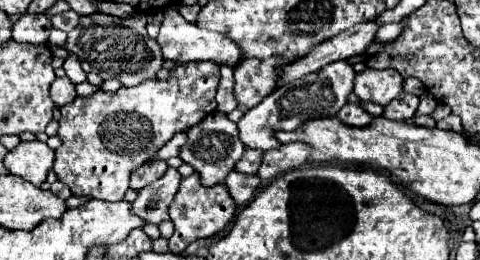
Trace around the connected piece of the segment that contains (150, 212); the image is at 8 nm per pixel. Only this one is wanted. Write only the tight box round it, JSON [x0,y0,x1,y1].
[133,168,183,224]

